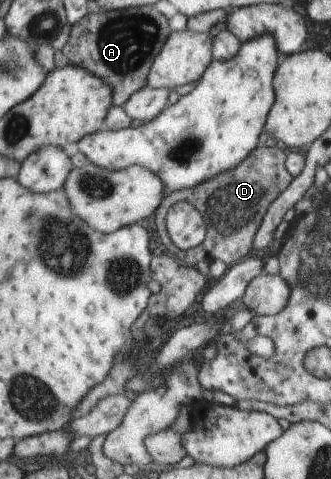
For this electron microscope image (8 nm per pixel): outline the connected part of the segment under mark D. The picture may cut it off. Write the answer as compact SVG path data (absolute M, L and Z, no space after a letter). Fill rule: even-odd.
M262 146L246 162L242 162L242 166L237 166L230 172L218 173L201 185L172 191L155 214L157 232L166 250L189 267L195 267L201 261L201 256L209 261L225 262L231 267L254 255L259 250L255 247L255 239L265 222L266 213L273 202L293 184L295 176L286 170L288 158L289 153L278 149L278 146ZM178 201L193 204L208 224L207 239L200 248L180 250L167 233L166 215Z

